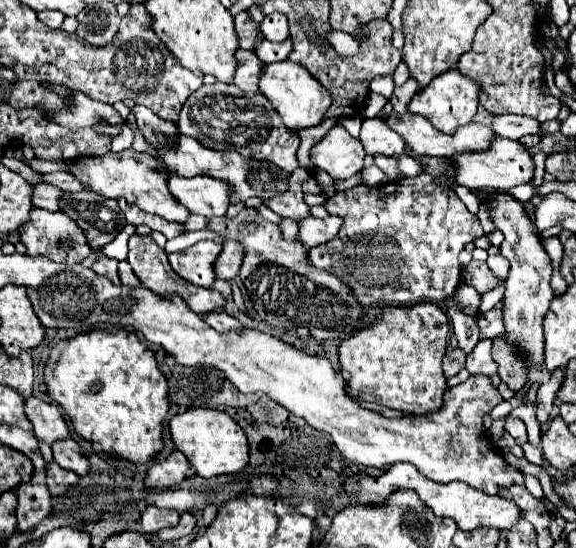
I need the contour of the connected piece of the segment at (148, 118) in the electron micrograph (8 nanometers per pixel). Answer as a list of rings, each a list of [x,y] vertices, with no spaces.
[[[134,105],[132,113],[134,113],[134,117],[136,117],[136,123],[138,123],[142,135],[146,135],[146,139],[152,141],[152,143],[156,143],[156,141],[154,141],[154,133],[156,133],[156,131],[162,131],[162,133],[168,135],[168,137],[174,137],[174,135],[178,133],[176,123],[170,123],[170,121],[164,121],[164,119],[160,119],[160,117],[156,117],[148,107]]]

